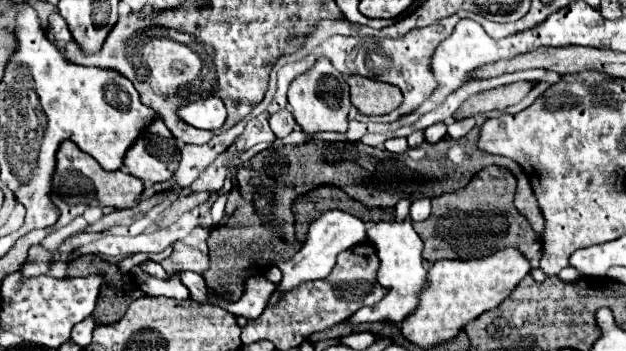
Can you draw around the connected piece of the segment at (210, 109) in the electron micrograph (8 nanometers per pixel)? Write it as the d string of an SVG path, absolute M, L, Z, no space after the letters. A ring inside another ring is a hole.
M207 96L205 100L191 102L189 106L181 108L181 120L187 120L187 124L201 128L201 130L219 130L227 118L225 104L215 96Z

